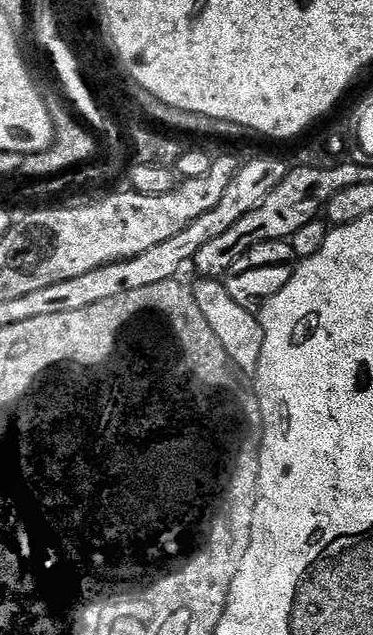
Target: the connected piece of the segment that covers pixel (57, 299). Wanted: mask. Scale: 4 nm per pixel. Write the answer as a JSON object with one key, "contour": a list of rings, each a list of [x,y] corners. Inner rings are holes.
{"contour":[[[252,158],[245,161],[236,171],[234,180],[230,180],[230,188],[218,200],[218,205],[210,208],[206,216],[198,216],[194,224],[182,228],[178,236],[170,236],[170,240],[162,240],[162,244],[154,244],[150,252],[142,252],[133,258],[121,262],[111,262],[102,268],[94,268],[94,272],[85,272],[83,276],[73,276],[70,280],[62,280],[62,284],[54,284],[50,291],[52,297],[51,313],[79,312],[82,308],[90,308],[90,304],[99,304],[102,300],[110,300],[114,296],[122,296],[122,292],[135,292],[137,288],[146,288],[150,284],[162,284],[173,281],[176,274],[184,265],[191,263],[196,253],[210,244],[210,240],[223,236],[229,228],[234,228],[246,212],[254,212],[278,184],[287,176],[290,169],[289,163],[284,163],[280,158]]]}

